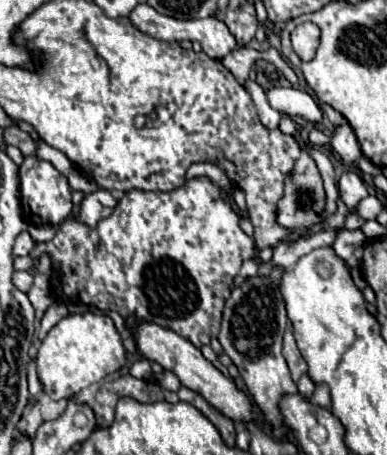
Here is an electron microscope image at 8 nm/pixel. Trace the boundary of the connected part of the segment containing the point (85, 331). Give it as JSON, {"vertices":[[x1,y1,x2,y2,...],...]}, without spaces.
{"vertices":[[93,312,71,314,61,318,41,342,37,354,37,374,41,378,43,390,53,400,61,400,73,398,79,394,79,390,109,376,111,372,117,372,125,360,123,338,109,316,99,316]]}

